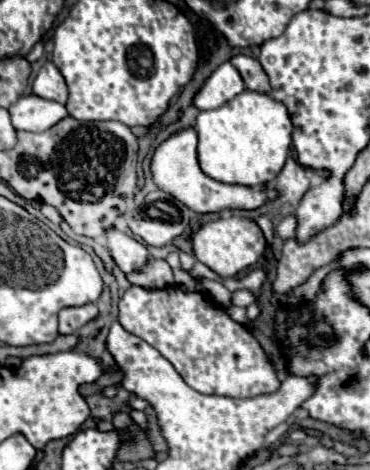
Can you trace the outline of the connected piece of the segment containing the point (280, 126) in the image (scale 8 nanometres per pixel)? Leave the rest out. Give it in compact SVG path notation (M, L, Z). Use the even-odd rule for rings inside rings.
M243 90L241 94L237 94L233 100L229 100L221 108L199 112L195 130L199 136L199 146L197 146L199 166L207 176L211 176L213 180L225 182L225 184L243 184L243 186L255 188L255 186L263 186L271 182L281 172L289 156L289 148L291 148L293 122L283 102L277 102L269 94Z

